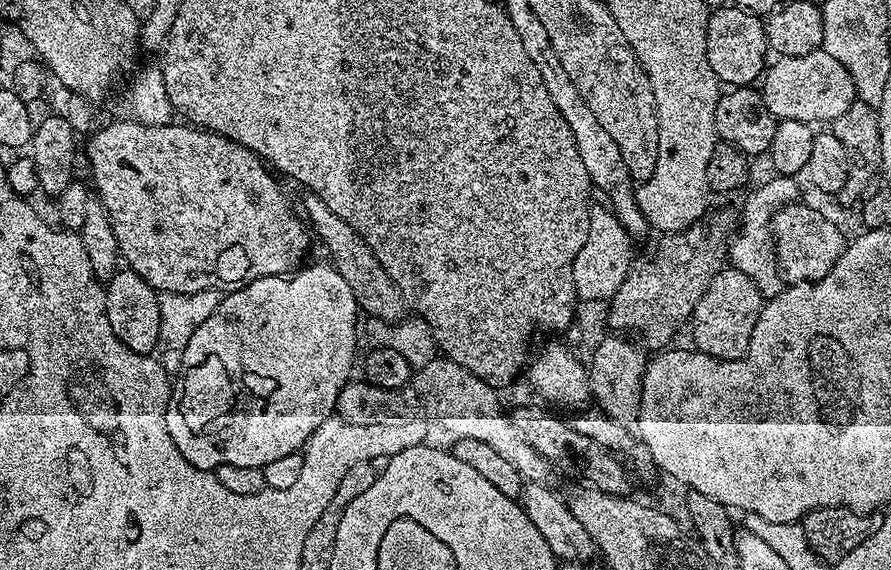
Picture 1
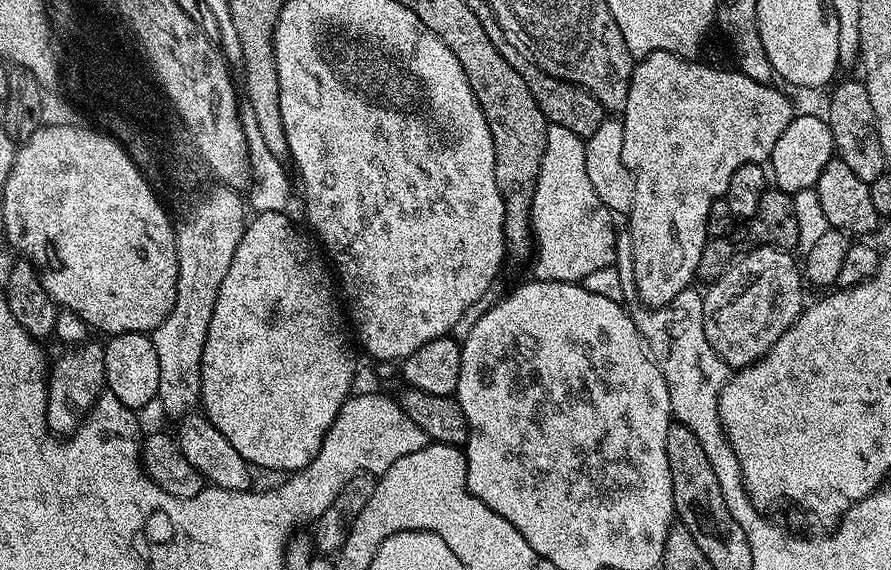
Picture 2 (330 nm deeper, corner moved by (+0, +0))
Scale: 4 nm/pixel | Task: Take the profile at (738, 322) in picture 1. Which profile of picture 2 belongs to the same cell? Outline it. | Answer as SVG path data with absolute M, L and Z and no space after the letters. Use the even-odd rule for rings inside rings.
M753 248L745 251L739 258L733 259L717 280L707 285L708 292L704 297L704 329L710 346L728 363L729 369L748 368L758 362L775 346L778 338L786 334L788 327L799 318L805 307L805 281L802 279L802 268L792 257L791 251L782 248Z

